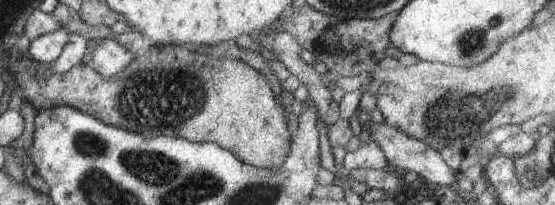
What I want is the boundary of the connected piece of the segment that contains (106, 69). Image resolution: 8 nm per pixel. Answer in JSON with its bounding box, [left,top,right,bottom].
[87,40,136,77]

